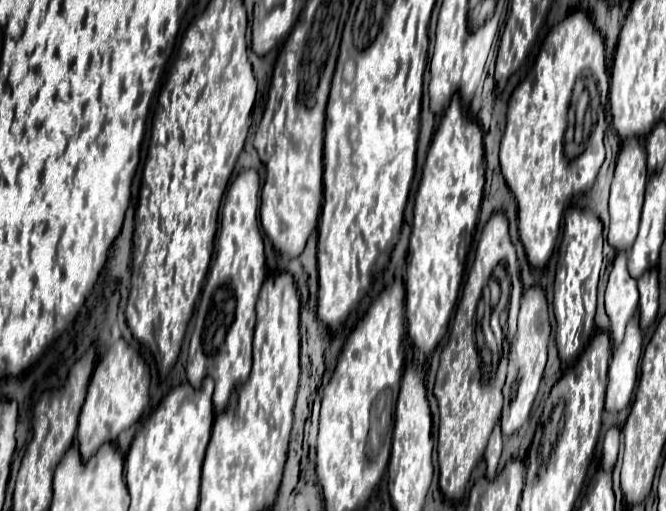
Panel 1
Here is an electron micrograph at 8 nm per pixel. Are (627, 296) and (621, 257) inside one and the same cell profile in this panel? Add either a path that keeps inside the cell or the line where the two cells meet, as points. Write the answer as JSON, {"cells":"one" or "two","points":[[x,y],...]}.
{"cells":"one","points":[[623,295]]}

